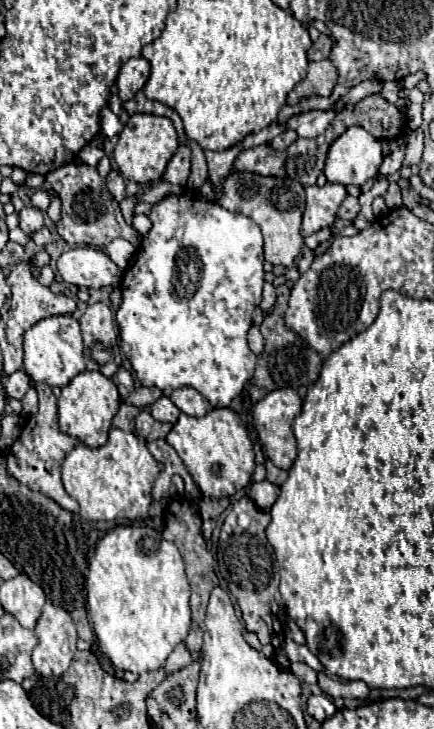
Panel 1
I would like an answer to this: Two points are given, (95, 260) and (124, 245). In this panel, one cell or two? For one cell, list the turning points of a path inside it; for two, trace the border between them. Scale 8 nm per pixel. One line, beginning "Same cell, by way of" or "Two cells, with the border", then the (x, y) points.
Two cells, with the border (104, 250), (112, 259), (112, 262), (123, 271)

